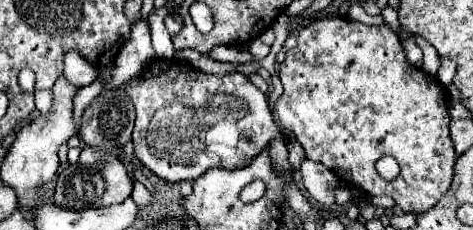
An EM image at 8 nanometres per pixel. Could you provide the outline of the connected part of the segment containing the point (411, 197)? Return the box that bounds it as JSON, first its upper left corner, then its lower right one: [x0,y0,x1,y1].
[275,17,457,213]

